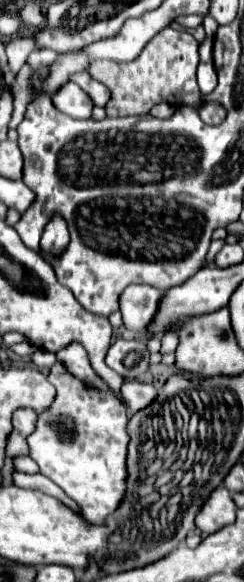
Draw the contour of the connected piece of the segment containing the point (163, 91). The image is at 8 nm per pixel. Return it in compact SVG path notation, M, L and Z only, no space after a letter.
M166 26L144 46L144 50L136 60L130 62L96 60L90 64L90 76L102 82L112 92L104 108L108 118L142 116L148 114L154 104L168 102L172 106L199 107L200 116L206 124L220 124L226 117L226 109L218 102L203 103L202 92L196 84L196 66L198 66L196 38L188 32L176 32L172 26Z

